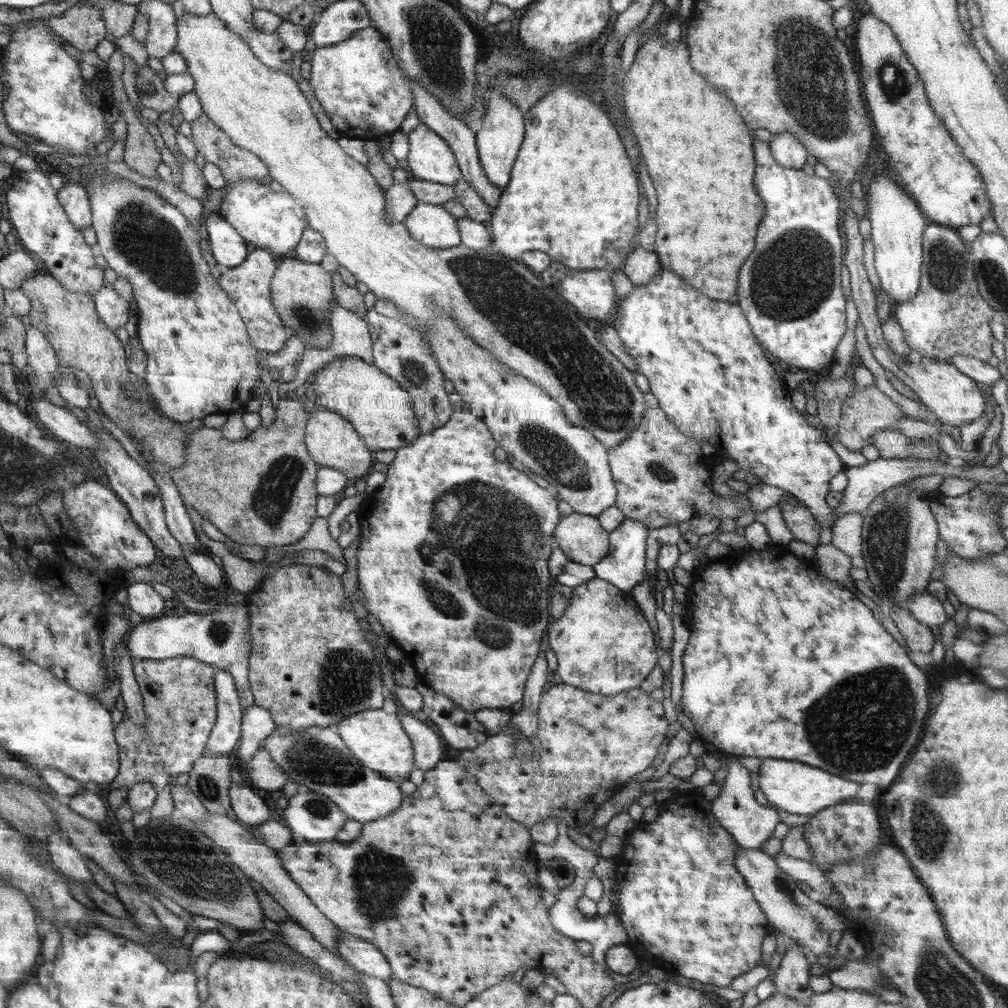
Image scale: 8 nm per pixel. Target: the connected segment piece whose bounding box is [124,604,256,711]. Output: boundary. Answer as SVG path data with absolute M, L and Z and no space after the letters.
M218 604L216 612L210 616L184 614L184 616L162 616L145 619L136 626L130 624L125 634L127 644L134 660L152 659L164 661L166 658L192 657L210 664L216 671L225 670L232 674L237 690L241 694L242 710L255 704L252 687L249 685L249 660L252 654L252 634L249 626L248 606L240 607Z

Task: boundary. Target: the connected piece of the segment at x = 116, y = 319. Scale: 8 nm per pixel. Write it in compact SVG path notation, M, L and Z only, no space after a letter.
M107 284L93 294L96 303L97 313L100 315L110 329L116 330L120 326L125 326L130 315L134 314L133 302L125 300L118 295L112 284Z

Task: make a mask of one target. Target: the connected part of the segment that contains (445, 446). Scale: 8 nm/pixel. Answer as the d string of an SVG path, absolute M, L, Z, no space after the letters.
M459 406L444 426L428 434L421 434L412 445L396 449L394 460L388 464L386 482L378 490L365 496L354 517L361 527L361 540L356 556L360 582L358 592L362 590L364 599L360 600L356 592L353 596L346 596L344 600L347 610L354 609L357 602L360 609L380 621L384 633L402 650L404 658L414 667L416 675L419 676L419 683L440 692L472 713L483 708L508 709L512 704L520 702L522 694L525 694L524 684L529 681L533 666L540 656L542 634L546 632L548 624L551 624L548 622L548 604L552 600L552 576L548 572L548 558L552 554L554 544L555 536L552 534L556 534L556 528L562 518L562 514L558 512L558 500L548 492L548 488L540 488L526 473L512 467L508 460L498 462L494 458L494 446L498 444L490 440L490 431L482 419Z

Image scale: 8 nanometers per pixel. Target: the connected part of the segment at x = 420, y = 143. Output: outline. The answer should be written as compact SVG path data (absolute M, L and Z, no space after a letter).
M420 122L419 126L408 134L410 153L408 154L407 170L415 179L427 180L446 186L453 186L461 180L461 170L457 164L457 158L449 144L437 134L437 131Z

